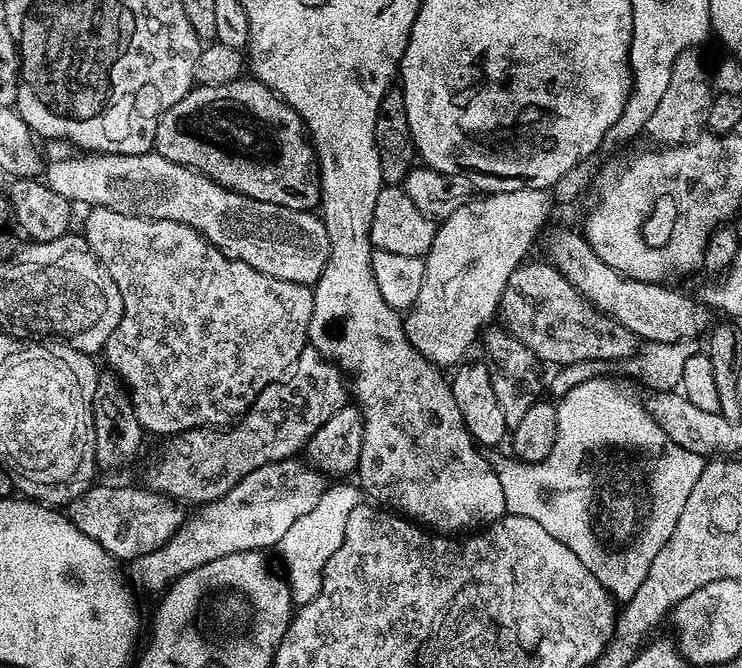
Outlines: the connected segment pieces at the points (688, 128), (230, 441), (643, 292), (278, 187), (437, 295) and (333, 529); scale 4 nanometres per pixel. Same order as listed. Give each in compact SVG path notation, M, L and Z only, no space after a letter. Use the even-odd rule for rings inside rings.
M696 50L683 52L674 62L670 70L670 86L666 86L666 94L662 94L662 102L658 102L658 110L650 114L650 122L646 122L643 130L656 146L675 146L686 144L699 137L708 123L708 107L714 99L714 89L709 69L700 65L700 56Z
M305 346L302 354L298 354L290 375L272 384L262 394L258 394L256 401L250 405L235 426L227 430L213 430L211 427L192 428L189 432L173 435L165 443L169 444L165 446L156 469L149 474L147 487L162 496L167 496L169 500L183 502L185 505L203 506L213 500L219 500L238 481L246 478L254 470L279 460L299 457L307 449L312 436L318 434L318 430L326 426L326 422L330 422L330 418L334 418L334 414L338 414L338 410L342 410L349 400L350 388L346 383L345 373L319 350Z
M568 234L558 237L552 244L553 258L551 257L551 259L558 265L560 273L576 287L576 291L583 294L585 300L589 300L604 315L614 318L622 326L626 326L626 330L633 332L641 341L647 343L678 343L684 340L695 340L703 337L713 327L713 309L697 299L695 295L692 297L687 296L684 292L675 292L674 289L668 288L672 286L664 282L631 280L629 276L623 276L618 270L606 266L606 262L602 262L602 258L598 258L598 254L594 254L594 250L588 244L587 239L579 239L575 240Z
M241 78L222 86L202 84L193 87L192 91L182 98L182 102L170 106L170 110L166 110L166 114L158 122L155 151L170 162L193 167L192 136L196 140L208 139L212 144L220 143L228 148L237 148L236 156L228 156L225 160L215 160L214 157L208 156L204 160L203 173L221 186L255 200L286 206L290 210L306 212L319 205L320 166L316 163L316 149L312 147L304 122L280 95L266 87L261 80Z
M542 188L494 192L480 199L484 200L469 199L453 207L448 215L439 221L432 245L423 257L422 290L418 290L418 298L403 317L408 341L437 366L456 363L459 365L465 359L463 356L467 354L468 347L475 340L477 343L484 329L493 323L510 274L525 263L527 256L524 255L531 250L532 243L540 236L540 227L548 220L550 196Z
M359 487L332 488L325 491L324 496L318 502L314 510L302 514L290 530L282 538L278 545L278 553L284 559L283 575L288 581L288 589L292 591L293 601L297 605L308 604L322 590L322 578L326 562L338 550L338 546L344 541L344 527L348 521L348 515L360 507L362 492Z

